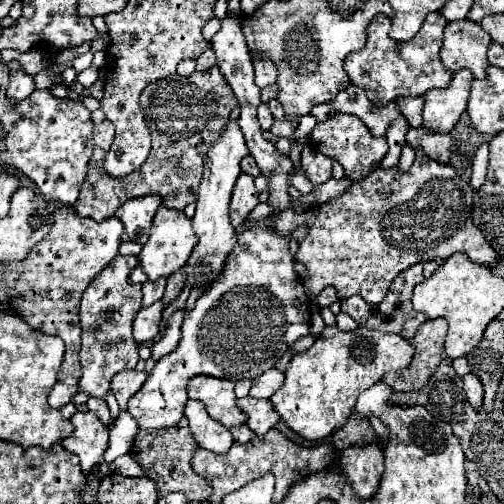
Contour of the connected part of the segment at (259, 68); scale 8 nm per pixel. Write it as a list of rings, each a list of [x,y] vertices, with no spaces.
[[[253,56],[253,66],[255,66],[255,84],[259,88],[265,88],[275,82],[277,68],[271,64],[271,60],[261,60],[261,58]]]

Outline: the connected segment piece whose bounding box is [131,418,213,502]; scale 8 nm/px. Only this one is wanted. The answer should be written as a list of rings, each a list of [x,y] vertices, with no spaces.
[[[181,418],[179,424],[169,426],[169,428],[161,428],[161,432],[137,432],[131,454],[141,466],[151,470],[149,478],[155,480],[159,496],[181,490],[187,494],[189,500],[201,502],[201,500],[207,500],[211,496],[213,488],[209,488],[209,482],[201,476],[197,476],[197,472],[193,472],[193,466],[189,464],[195,450],[197,450],[197,442],[193,440],[191,432],[189,432],[187,420]]]

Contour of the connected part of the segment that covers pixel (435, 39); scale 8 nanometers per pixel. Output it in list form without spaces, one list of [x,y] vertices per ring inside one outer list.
[[[433,12],[425,18],[419,34],[409,42],[397,42],[389,38],[391,20],[385,14],[377,14],[367,28],[367,44],[359,52],[353,52],[345,60],[345,70],[353,84],[361,86],[369,100],[375,104],[389,104],[401,96],[423,96],[433,88],[445,88],[451,82],[451,72],[443,68],[439,48],[447,20],[441,12]]]

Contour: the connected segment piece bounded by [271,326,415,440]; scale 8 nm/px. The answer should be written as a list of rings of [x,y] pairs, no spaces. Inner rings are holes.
[[[325,326],[309,350],[291,358],[285,370],[285,382],[271,396],[271,402],[293,432],[307,440],[321,440],[347,424],[355,400],[363,390],[379,382],[385,372],[407,368],[413,352],[413,344],[397,334],[377,332],[365,326],[357,326],[351,332]]]

